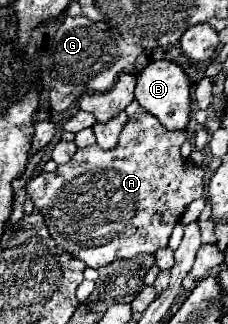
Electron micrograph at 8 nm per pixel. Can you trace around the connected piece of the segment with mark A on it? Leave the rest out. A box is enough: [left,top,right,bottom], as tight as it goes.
[26,113,204,269]

